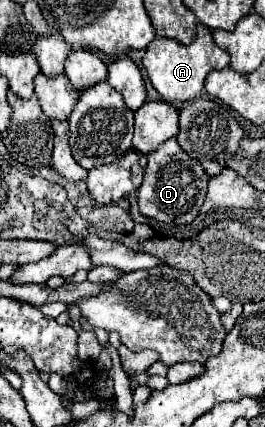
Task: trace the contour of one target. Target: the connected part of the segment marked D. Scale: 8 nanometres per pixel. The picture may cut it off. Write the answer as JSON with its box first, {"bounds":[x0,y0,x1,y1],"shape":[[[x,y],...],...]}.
{"bounds":[138,138,210,224],"shape":[[[174,138],[166,140],[158,150],[148,154],[148,164],[144,170],[144,182],[138,190],[140,212],[148,218],[154,218],[164,224],[192,224],[198,214],[198,208],[204,204],[206,188],[210,176],[204,172],[198,160],[188,156]]]}

